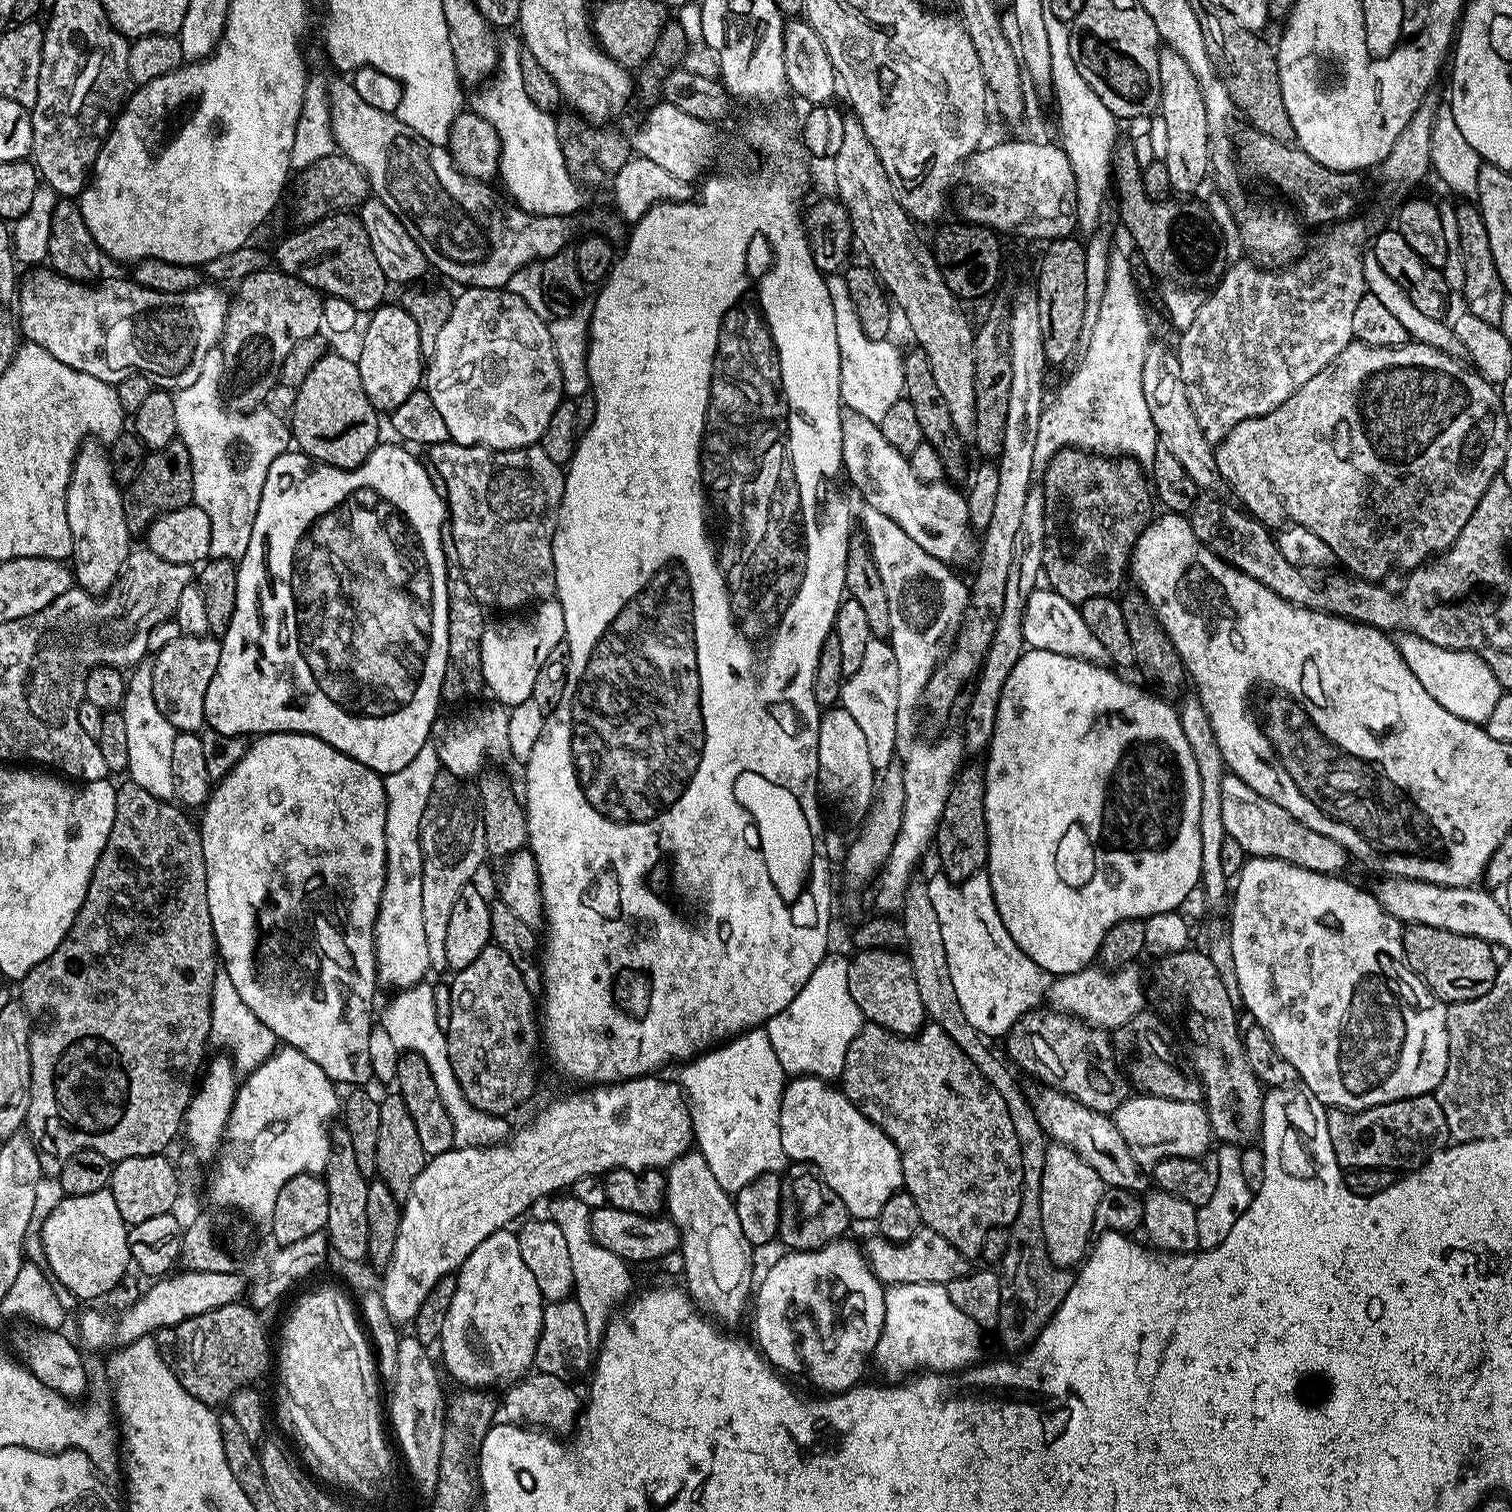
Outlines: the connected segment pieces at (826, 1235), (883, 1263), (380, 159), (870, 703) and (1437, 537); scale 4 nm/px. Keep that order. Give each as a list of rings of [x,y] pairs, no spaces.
[[[799,1162],[789,1163],[783,1173],[780,1185],[782,1198],[780,1199],[780,1230],[779,1239],[792,1244],[796,1250],[811,1250],[830,1244],[841,1239],[840,1236],[848,1228],[850,1217],[842,1198],[830,1190],[825,1180],[809,1165]]]
[[[921,1227],[904,1243],[896,1243],[879,1234],[872,1237],[862,1247],[862,1255],[868,1268],[877,1280],[885,1286],[893,1284],[943,1284],[948,1285],[954,1279],[960,1279],[970,1272],[969,1257],[957,1251],[942,1234]]]
[[[333,79],[330,84],[330,122],[337,149],[364,170],[371,195],[381,200],[396,215],[398,222],[402,222],[433,269],[437,268],[459,286],[504,288],[519,268],[558,254],[569,243],[568,235],[572,232],[573,223],[569,217],[533,216],[499,191],[496,193],[491,183],[463,176],[448,155],[447,147],[426,142],[426,138],[414,134],[414,130],[410,130],[410,126],[403,124],[393,113],[366,106],[366,102],[358,98],[351,79],[336,79],[340,80]]]
[[[874,638],[866,645],[862,662],[854,674],[840,687],[839,707],[854,717],[854,722],[866,738],[870,766],[878,774],[893,767],[896,755],[896,727],[898,726],[898,662],[894,659],[891,643],[884,638]]]
[[[1353,342],[1346,346],[1346,350],[1342,350],[1342,354],[1338,354],[1338,358],[1334,358],[1334,362],[1330,362],[1330,366],[1326,366],[1326,370],[1318,370],[1318,374],[1314,374],[1306,386],[1286,398],[1282,406],[1270,410],[1270,414],[1238,422],[1238,426],[1234,426],[1234,430],[1230,430],[1230,434],[1226,434],[1226,438],[1215,445],[1214,451],[1221,481],[1232,487],[1233,494],[1237,496],[1235,499],[1261,524],[1306,526],[1306,530],[1314,530],[1314,534],[1318,534],[1318,538],[1330,546],[1337,561],[1341,565],[1344,563],[1343,567],[1349,573],[1365,580],[1380,582],[1391,568],[1417,568],[1425,560],[1431,560],[1433,556],[1447,550],[1454,538],[1458,538],[1458,533],[1462,531],[1462,526],[1466,526],[1470,514],[1474,514],[1474,506],[1478,506],[1490,482],[1501,475],[1510,443],[1508,432],[1510,426],[1504,417],[1500,392],[1463,359],[1422,343],[1409,342],[1397,348],[1383,348]]]

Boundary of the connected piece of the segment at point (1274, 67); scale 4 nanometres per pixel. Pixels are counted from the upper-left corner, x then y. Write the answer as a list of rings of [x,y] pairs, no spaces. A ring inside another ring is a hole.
[[[1216,8],[1208,16],[1200,20],[1204,28],[1206,38],[1206,50],[1212,59],[1212,65],[1220,75],[1220,80],[1226,86],[1226,94],[1230,94],[1232,105],[1236,107],[1237,113],[1248,119],[1247,123],[1255,128],[1257,132],[1266,134],[1275,140],[1285,142],[1295,141],[1294,126],[1290,122],[1290,113],[1286,110],[1286,102],[1282,102],[1282,86],[1278,78],[1278,62],[1276,61],[1276,49],[1270,43],[1263,40],[1263,35],[1246,30],[1236,21],[1234,14],[1230,14],[1225,8]]]

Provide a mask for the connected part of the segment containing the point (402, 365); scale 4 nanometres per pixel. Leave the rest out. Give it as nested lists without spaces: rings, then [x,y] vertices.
[[[385,302],[375,309],[367,317],[368,325],[364,328],[364,341],[360,344],[360,356],[358,363],[362,374],[362,390],[366,390],[366,398],[381,413],[391,413],[393,408],[402,406],[410,394],[418,391],[422,384],[422,353],[420,351],[420,339],[418,338],[418,326],[414,323],[414,318],[406,314],[406,310],[401,308],[399,303]]]

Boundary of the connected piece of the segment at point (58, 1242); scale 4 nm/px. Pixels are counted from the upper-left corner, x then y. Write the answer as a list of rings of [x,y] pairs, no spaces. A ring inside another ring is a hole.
[[[111,1189],[95,1191],[94,1194],[67,1196],[61,1204],[43,1222],[42,1242],[49,1264],[49,1273],[72,1294],[90,1302],[112,1291],[123,1278],[131,1265],[131,1256],[127,1240],[128,1225],[115,1205]]]

